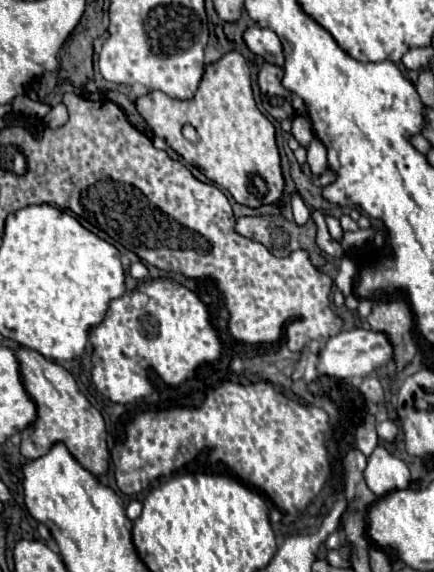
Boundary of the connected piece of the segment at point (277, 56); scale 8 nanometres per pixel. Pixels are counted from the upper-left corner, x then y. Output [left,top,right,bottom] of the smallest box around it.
[243,27,283,65]

